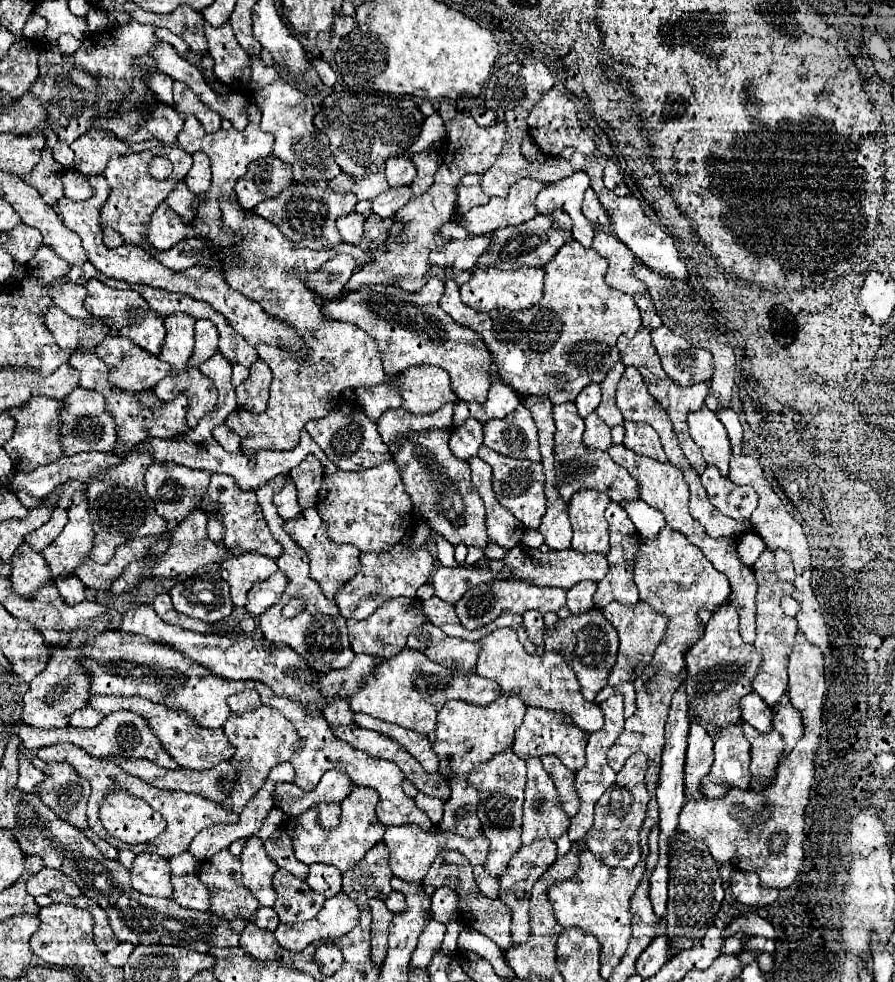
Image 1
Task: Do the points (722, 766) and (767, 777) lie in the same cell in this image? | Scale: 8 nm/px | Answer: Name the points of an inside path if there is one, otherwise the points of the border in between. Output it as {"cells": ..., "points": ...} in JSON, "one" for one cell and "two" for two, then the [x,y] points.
{"cells":"two","points":[[740,723],[741,727],[743,728],[745,739],[747,739],[747,741],[750,743],[750,774],[753,779]]}

